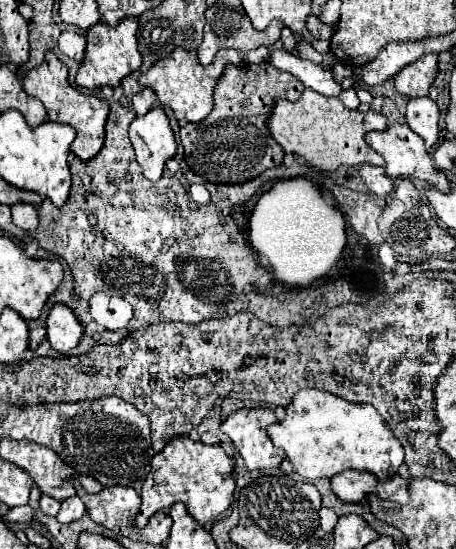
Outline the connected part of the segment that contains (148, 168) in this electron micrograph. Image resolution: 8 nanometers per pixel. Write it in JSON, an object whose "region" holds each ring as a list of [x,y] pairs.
{"region":[[[161,107],[149,109],[145,115],[135,117],[129,125],[129,139],[137,155],[137,163],[149,181],[159,181],[165,161],[177,151],[169,119]]]}

